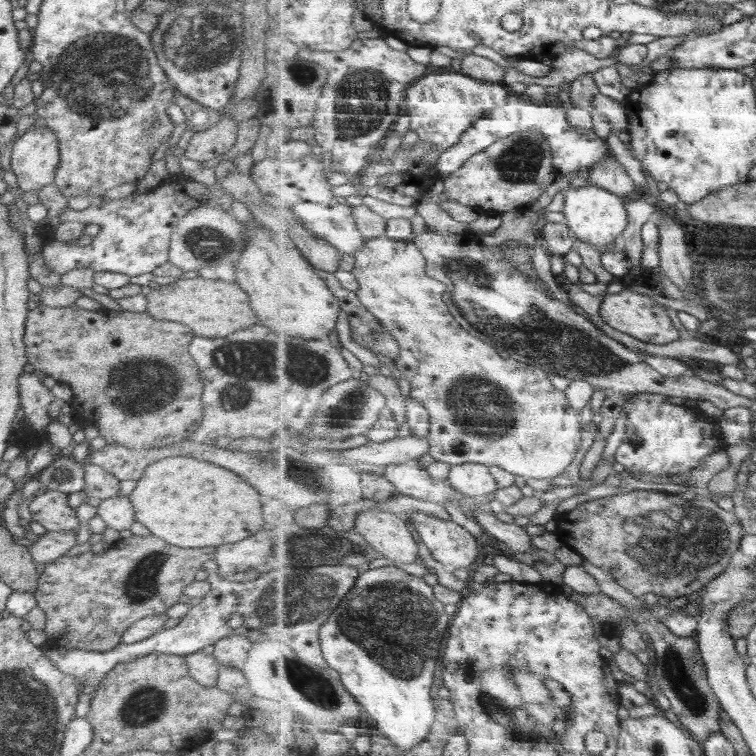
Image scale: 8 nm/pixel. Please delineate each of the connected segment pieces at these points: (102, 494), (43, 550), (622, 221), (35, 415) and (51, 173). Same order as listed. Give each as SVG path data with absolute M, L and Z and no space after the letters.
M98 464L84 465L84 492L89 497L100 498L100 500L106 500L108 498L114 498L114 496L120 496L120 481L115 476L112 476L109 472L106 472Z
M47 531L36 542L27 547L35 563L46 565L48 562L66 555L76 545L76 534Z
M586 184L583 187L572 187L568 190L563 214L574 235L594 244L614 244L620 242L620 236L630 224L627 199L596 184Z
M26 371L18 375L18 396L32 428L42 431L50 423L48 407L54 400L51 390L38 380L36 374Z
M32 127L15 142L12 147L11 170L18 178L18 188L22 192L36 193L44 186L54 183L60 162L60 148L56 136L46 128Z

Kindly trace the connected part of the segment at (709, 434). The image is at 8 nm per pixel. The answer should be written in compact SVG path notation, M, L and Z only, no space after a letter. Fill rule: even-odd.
M634 393L628 397L624 405L624 413L630 414L626 439L616 454L617 462L620 462L632 472L641 472L664 476L664 474L692 474L696 468L702 466L702 460L714 456L720 450L729 450L730 444L724 441L724 432L719 427L719 419L709 417L699 408L687 407L685 404L678 405L669 402L668 397L656 393ZM632 438L643 438L642 446L634 446Z

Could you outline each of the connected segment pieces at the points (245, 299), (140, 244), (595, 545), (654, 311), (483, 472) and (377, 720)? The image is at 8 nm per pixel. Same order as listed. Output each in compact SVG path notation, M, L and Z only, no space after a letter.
M202 277L178 279L176 282L160 286L160 289L147 289L147 313L154 319L171 320L188 326L196 337L219 338L236 330L258 324L258 316L250 308L250 296L232 282L210 280Z
M168 176L157 188L145 194L132 194L124 200L113 200L107 204L92 204L86 210L64 210L60 219L99 224L100 230L87 246L69 246L55 242L43 247L46 268L56 274L66 274L76 268L90 268L93 271L117 272L126 276L140 276L152 273L158 266L168 262L172 229L178 219L194 208L208 205L218 207L206 188L199 183L178 176Z
M635 490L618 493L561 513L558 520L557 533L566 546L574 549L591 564L610 572L629 592L640 598L654 593L662 601L687 595L694 597L703 586L726 571L747 536L736 513L724 510L712 497L698 496L692 501L680 501L675 494L664 491Z
M626 288L620 293L606 295L602 303L602 318L610 326L614 326L622 333L628 333L643 342L656 345L668 345L680 338L680 330L674 326L672 318L668 316L667 307L659 304L650 296L638 294Z
M480 463L451 465L448 479L460 492L483 500L486 494L496 493L500 488L491 467Z
M395 564L388 567L368 570L363 572L361 579L358 579L357 586L353 588L351 594L340 604L338 612L334 612L329 618L329 622L322 627L322 648L324 656L332 669L341 674L341 680L346 688L364 705L369 720L376 724L375 728L380 728L385 736L392 740L392 744L397 745L405 754L414 750L432 734L434 722L436 722L435 696L432 696L432 684L434 684L434 672L440 660L440 652L444 652L444 638L448 638L451 623L454 616L446 614L446 606L438 600L434 587L426 583L420 576L412 576L406 570L398 568Z

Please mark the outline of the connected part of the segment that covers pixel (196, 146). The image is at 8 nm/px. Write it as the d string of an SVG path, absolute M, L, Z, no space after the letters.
M222 117L209 130L195 132L190 138L184 155L196 162L206 162L219 157L230 150L237 140L239 122L232 118Z

